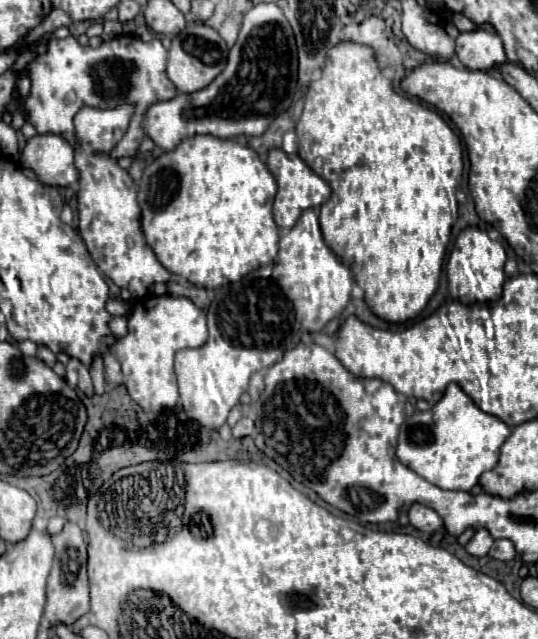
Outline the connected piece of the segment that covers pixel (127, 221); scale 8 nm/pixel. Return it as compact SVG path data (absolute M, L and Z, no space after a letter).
M122 104L122 106L114 106L114 108L92 108L92 106L84 106L84 108L78 110L78 114L74 116L76 140L78 140L78 146L80 146L80 148L76 150L76 168L80 170L80 190L78 190L78 218L80 218L80 220L78 220L78 230L80 230L80 236L82 236L84 244L86 244L86 248L90 250L90 256L94 258L96 266L98 266L98 268L100 268L116 286L128 288L130 294L132 294L134 298L142 298L142 296L146 296L150 284L154 284L154 282L168 282L168 280L170 280L170 272L156 260L152 248L150 248L150 246L146 244L146 240L144 240L144 234L142 234L142 228L140 228L140 208L138 208L138 202L136 202L136 184L134 184L134 180L130 178L130 174L128 174L124 168L118 166L118 160L110 156L112 148L114 148L114 146L120 142L120 138L124 136L126 128L128 128L128 124L130 124L132 114L134 114L134 104Z

